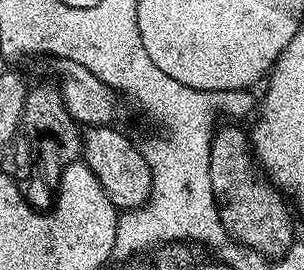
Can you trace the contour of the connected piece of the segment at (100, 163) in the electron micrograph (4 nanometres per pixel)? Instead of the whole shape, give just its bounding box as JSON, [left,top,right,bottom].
[81,125,153,210]

